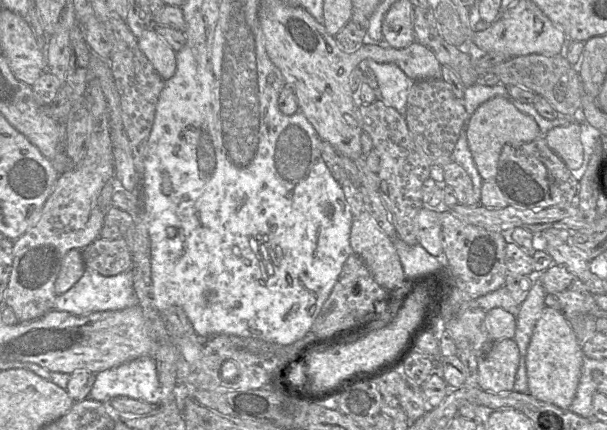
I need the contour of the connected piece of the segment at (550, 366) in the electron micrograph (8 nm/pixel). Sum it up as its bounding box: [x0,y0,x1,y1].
[525,306,582,409]

